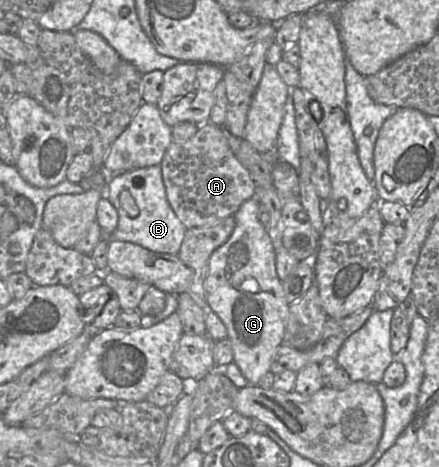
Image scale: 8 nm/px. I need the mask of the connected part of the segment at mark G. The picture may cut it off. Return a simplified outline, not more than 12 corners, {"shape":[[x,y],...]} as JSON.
{"shape":[[256,198],[211,254],[207,311],[250,385],[271,377],[289,303]]}

